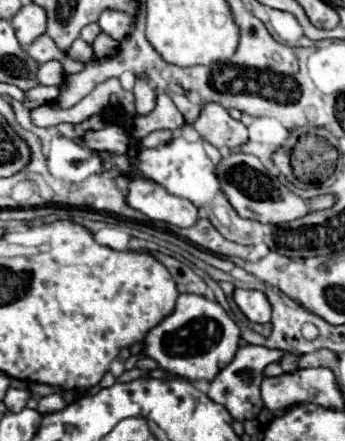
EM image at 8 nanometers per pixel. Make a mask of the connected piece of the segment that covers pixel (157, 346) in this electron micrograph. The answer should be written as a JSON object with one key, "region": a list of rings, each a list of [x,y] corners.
{"region":[[[179,294],[173,314],[151,328],[143,344],[143,354],[153,358],[165,372],[191,382],[211,382],[233,360],[239,348],[239,326],[215,300],[197,294]]]}

